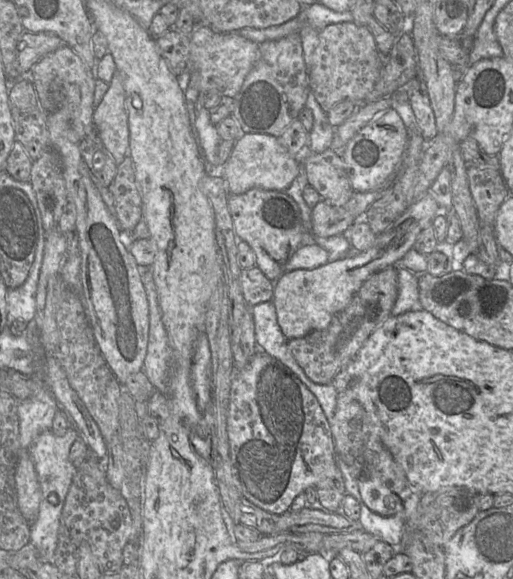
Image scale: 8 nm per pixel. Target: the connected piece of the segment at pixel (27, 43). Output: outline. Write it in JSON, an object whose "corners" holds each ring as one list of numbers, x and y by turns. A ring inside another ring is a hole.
{"corners":[[24,31,16,46,18,74,28,75,33,65,63,45,66,44,55,34]]}

